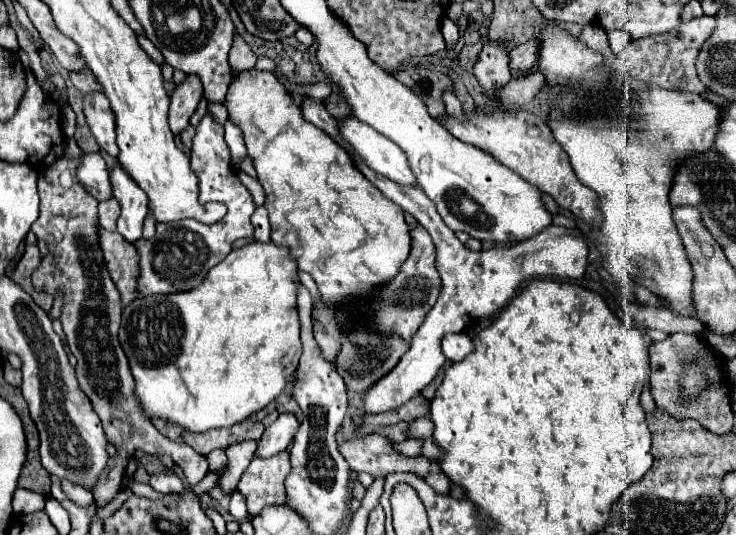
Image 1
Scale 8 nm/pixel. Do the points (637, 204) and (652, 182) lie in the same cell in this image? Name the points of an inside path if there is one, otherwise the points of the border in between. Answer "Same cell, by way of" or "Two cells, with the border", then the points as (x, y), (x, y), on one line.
Same cell, by way of (643, 194)

